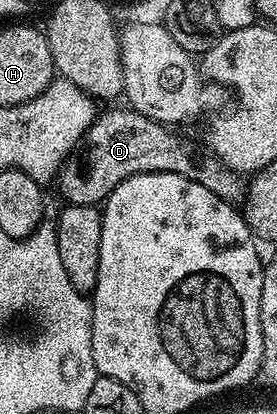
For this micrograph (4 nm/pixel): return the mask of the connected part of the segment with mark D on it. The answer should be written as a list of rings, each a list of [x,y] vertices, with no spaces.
[[[131,108],[97,113],[94,124],[84,133],[82,148],[60,168],[55,185],[60,186],[63,201],[70,206],[100,206],[122,180],[135,174],[170,172],[210,188],[214,196],[233,204],[246,198],[246,178],[211,152],[199,150],[180,132],[162,122],[155,122]]]

